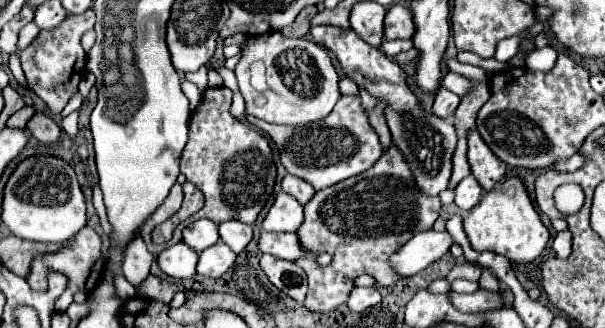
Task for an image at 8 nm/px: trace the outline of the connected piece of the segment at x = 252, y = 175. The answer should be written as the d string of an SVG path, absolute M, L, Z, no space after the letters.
M209 87L203 93L201 105L191 115L189 141L181 157L181 173L187 177L187 181L195 183L203 191L205 205L191 219L187 219L175 229L173 239L169 241L171 245L181 241L181 231L185 229L185 225L201 217L207 217L215 223L231 219L239 219L249 225L255 223L257 215L265 207L265 201L273 193L277 167L269 141L251 125L245 125L231 117L231 95L233 93L227 87Z

